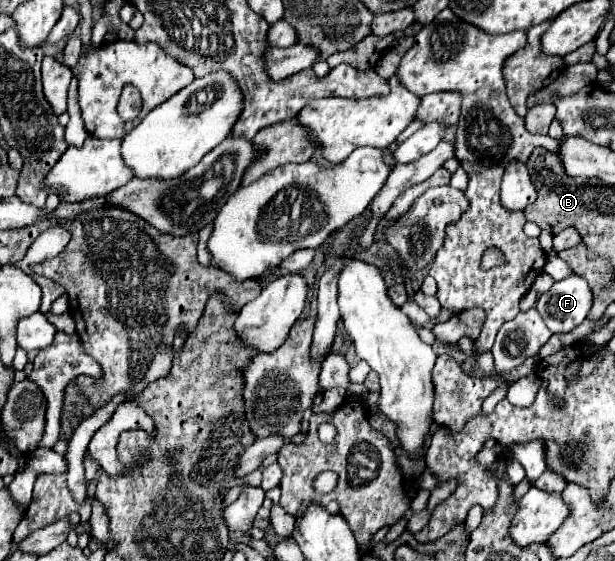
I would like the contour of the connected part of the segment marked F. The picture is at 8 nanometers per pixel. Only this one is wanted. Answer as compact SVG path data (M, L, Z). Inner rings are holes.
M569 276L551 286L549 292L541 294L535 308L553 332L571 332L579 326L593 306L593 294L587 280Z

